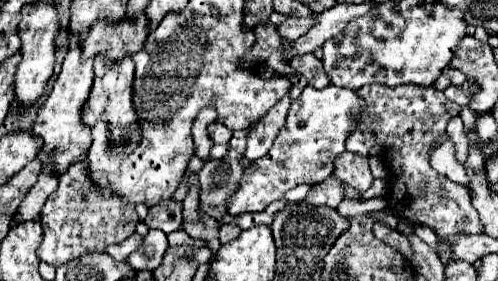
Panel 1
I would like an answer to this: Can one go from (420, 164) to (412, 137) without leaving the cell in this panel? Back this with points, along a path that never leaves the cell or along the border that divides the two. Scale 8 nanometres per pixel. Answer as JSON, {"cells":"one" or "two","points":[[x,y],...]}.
{"cells":"one","points":[[412,151]]}

